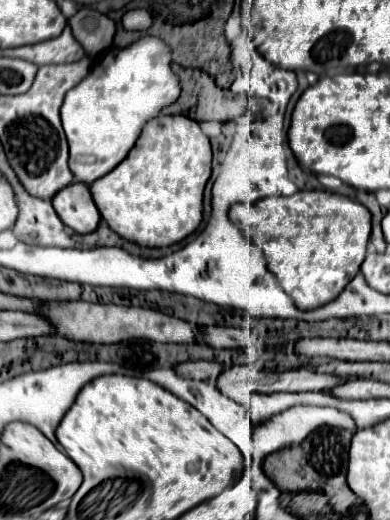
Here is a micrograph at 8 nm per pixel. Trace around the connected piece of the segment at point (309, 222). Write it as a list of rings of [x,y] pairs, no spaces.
[[[315,189],[315,191],[297,191],[295,195],[289,195],[289,197],[265,197],[265,199],[257,201],[255,205],[247,205],[247,207],[251,207],[249,213],[243,215],[243,219],[239,219],[241,231],[251,239],[253,243],[251,245],[253,245],[253,247],[256,247],[256,243],[263,243],[261,249],[263,249],[263,253],[265,253],[265,261],[267,261],[269,271],[277,277],[277,281],[281,283],[281,287],[285,289],[285,293],[295,299],[295,303],[297,303],[299,309],[303,309],[303,311],[317,309],[317,307],[321,307],[321,305],[325,305],[325,303],[337,299],[337,295],[345,289],[345,285],[359,273],[359,267],[361,267],[361,263],[363,263],[363,259],[365,259],[367,241],[369,241],[369,235],[371,235],[371,215],[369,215],[369,209],[367,209],[365,205],[361,205],[361,203],[357,203],[357,201],[345,197],[345,195],[339,195],[339,193],[329,193],[329,191],[317,191],[317,189]]]

